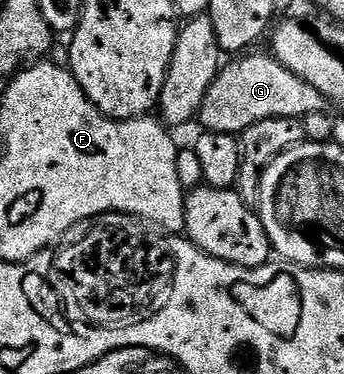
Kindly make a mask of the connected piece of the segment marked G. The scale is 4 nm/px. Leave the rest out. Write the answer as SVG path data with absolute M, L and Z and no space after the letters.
M265 54L241 56L238 62L224 67L217 79L211 84L207 96L201 105L199 122L210 134L241 135L251 124L259 124L259 120L272 118L308 119L308 114L317 114L327 100L314 86L307 84L305 78L295 76L276 58Z

